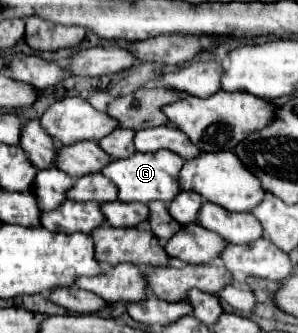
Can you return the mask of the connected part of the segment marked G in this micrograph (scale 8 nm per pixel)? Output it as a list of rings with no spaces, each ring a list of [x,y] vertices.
[[[156,151],[156,153],[134,153],[128,159],[114,159],[104,169],[102,175],[108,177],[118,187],[118,201],[132,203],[148,203],[148,201],[164,201],[170,203],[174,195],[178,195],[180,187],[176,183],[178,171],[182,169],[184,161],[170,151]]]

